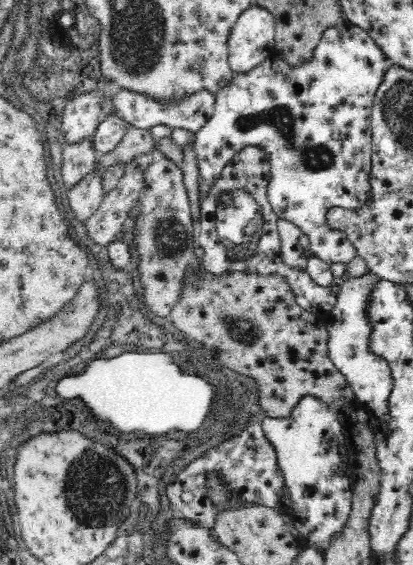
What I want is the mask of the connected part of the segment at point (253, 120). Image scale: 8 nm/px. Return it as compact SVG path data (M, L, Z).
M347 21L345 24L328 28L323 33L322 39L317 45L314 59L309 64L294 66L279 55L273 55L269 60L262 62L255 70L250 71L250 73L234 74L225 87L215 91L214 111L211 113L210 119L207 119L206 123L194 133L193 148L196 156L196 166L198 166L198 200L200 200L198 204L202 205L203 201L208 199L211 191L215 188L215 183L220 179L221 171L230 163L230 160L238 151L250 145L262 147L262 149L265 149L271 155L271 178L267 185L267 198L270 205L274 207L274 213L279 218L289 219L307 235L309 244L311 245L311 254L322 257L322 260L330 264L342 262L347 265L357 255L356 246L350 243L350 240L345 236L343 231L330 227L327 215L330 207L334 205L360 207L364 203L364 199L366 199L366 191L370 189L368 173L370 173L371 153L373 152L371 148L373 144L371 108L376 92L380 89L382 83L384 83L387 71L392 69L394 64L393 59L384 53L384 50L374 41L374 38L369 35L364 27Z

